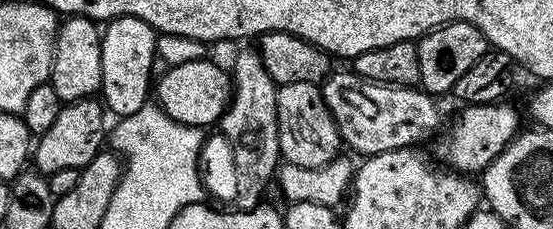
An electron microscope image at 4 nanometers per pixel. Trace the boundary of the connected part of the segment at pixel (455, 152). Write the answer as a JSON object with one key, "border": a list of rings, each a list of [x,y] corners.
{"border":[[[502,99],[486,105],[464,106],[460,110],[462,113],[458,115],[457,122],[436,138],[436,141],[438,140],[436,160],[442,166],[458,173],[466,175],[484,173],[486,167],[512,143],[522,128],[521,117],[517,114],[516,107],[508,105],[507,102],[508,100]]]}

